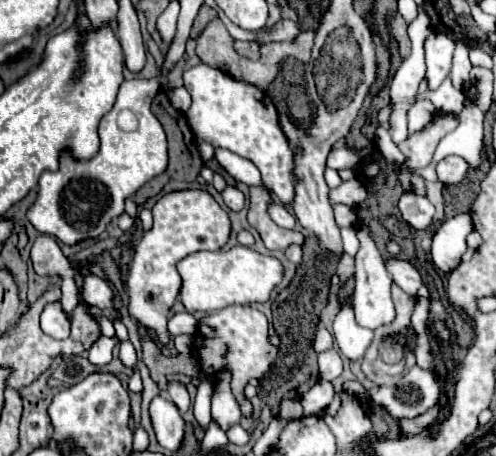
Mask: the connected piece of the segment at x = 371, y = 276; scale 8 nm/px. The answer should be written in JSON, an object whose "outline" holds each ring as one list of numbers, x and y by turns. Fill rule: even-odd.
{"outline":[[358,227,358,239,360,239,360,251,356,255,356,287,354,287,354,315,356,321,362,327,368,329,378,329,382,325,390,325,396,317,392,295,390,295,390,285,392,277,384,267,384,261,368,233,366,227]]}

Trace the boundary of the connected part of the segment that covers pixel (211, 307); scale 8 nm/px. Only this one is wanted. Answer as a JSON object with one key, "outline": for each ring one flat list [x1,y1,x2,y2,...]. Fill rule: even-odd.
{"outline":[[234,245,228,251,198,251,178,263,178,273,184,281,180,301,186,311,218,311,226,305,266,303,272,289,282,281,284,267,276,257,262,255,250,247]]}

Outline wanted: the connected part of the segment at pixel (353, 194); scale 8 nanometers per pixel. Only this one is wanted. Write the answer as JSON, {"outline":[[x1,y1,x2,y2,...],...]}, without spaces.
{"outline":[[350,179,350,181,344,181,336,189,330,189,328,197,330,197,332,205,344,203,348,207,354,207,354,205,358,205,358,203,362,203,366,199,366,189,358,179]]}

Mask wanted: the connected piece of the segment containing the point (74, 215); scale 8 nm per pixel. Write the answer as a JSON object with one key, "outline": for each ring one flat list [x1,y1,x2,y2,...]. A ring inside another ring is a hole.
{"outline":[[160,77,124,81,112,111,108,111,98,125,98,155,90,161,78,163,68,153,64,153,60,157,60,169,56,173,44,171,40,175,38,197,26,213,28,221,36,227,36,231,56,237,64,245,76,245,80,241,94,239,106,231,108,223,112,223,124,213,124,203,128,197,134,197,142,185,166,171,166,135,160,121,150,111,150,103,158,89],[78,179,92,179,102,185,70,185],[84,215,88,215,90,221,86,221]]}

